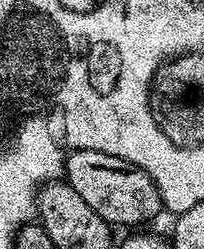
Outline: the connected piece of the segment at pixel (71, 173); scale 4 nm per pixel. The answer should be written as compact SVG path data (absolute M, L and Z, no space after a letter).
M86 145L66 154L63 175L70 187L112 227L145 223L164 208L159 189L148 174L134 165L125 163L121 158L91 150Z

